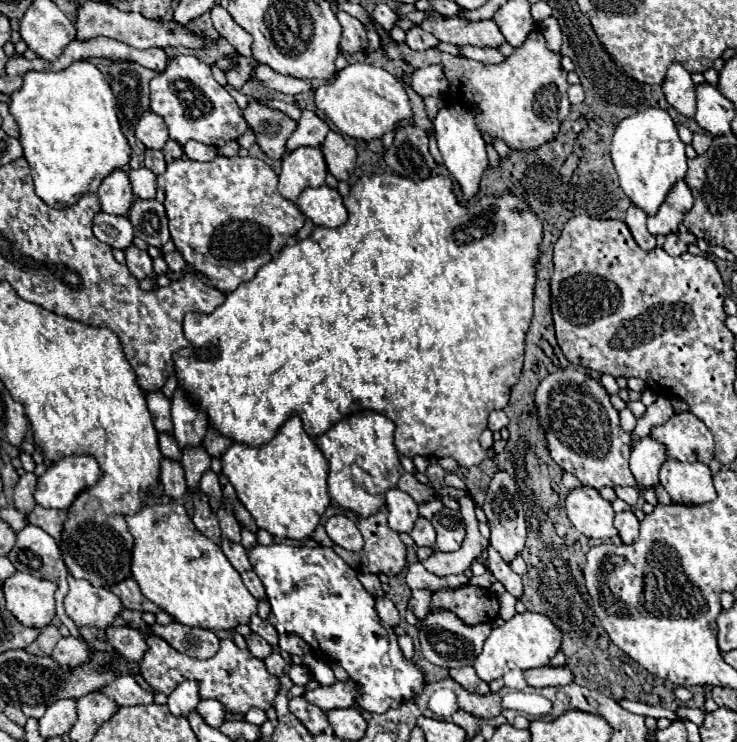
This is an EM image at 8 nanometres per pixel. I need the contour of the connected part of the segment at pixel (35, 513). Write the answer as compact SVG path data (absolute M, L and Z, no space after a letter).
M36 506L28 514L28 524L34 524L44 532L48 532L54 540L60 540L60 528L62 528L64 516L66 516L66 510L46 510Z

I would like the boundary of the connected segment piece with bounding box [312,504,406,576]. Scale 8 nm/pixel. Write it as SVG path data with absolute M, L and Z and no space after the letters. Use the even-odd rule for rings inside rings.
M330 504L328 510L324 512L324 516L320 518L320 524L318 524L318 528L316 528L316 532L314 532L312 538L314 538L318 544L322 544L322 546L334 548L336 554L338 554L340 558L344 558L356 572L372 572L372 574L384 572L386 576L394 576L394 574L400 574L400 572L406 568L406 546L402 544L398 532L394 532L394 530L388 526L386 518L388 518L388 508L386 508L386 506L382 506L374 516L362 518L362 516L358 516L358 514L354 514L354 512L342 510L342 508L336 506L336 504ZM336 514L342 514L342 516L346 516L346 518L350 518L350 520L358 526L358 530L362 532L362 536L364 536L364 548L362 548L360 552L348 552L348 550L336 546L336 544L328 538L326 530L324 530L324 524L326 524L328 518L332 518L332 516L336 516Z

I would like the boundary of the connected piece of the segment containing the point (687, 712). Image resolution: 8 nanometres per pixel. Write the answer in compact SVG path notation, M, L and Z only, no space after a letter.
M680 708L680 710L676 710L678 712L678 716L682 716L682 718L688 718L688 720L692 720L694 724L702 724L704 722L704 710L702 708Z

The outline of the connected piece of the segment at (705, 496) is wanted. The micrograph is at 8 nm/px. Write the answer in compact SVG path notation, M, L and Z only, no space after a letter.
M666 460L660 468L660 484L668 490L674 504L694 506L716 498L712 472L700 462L680 464L676 460Z

